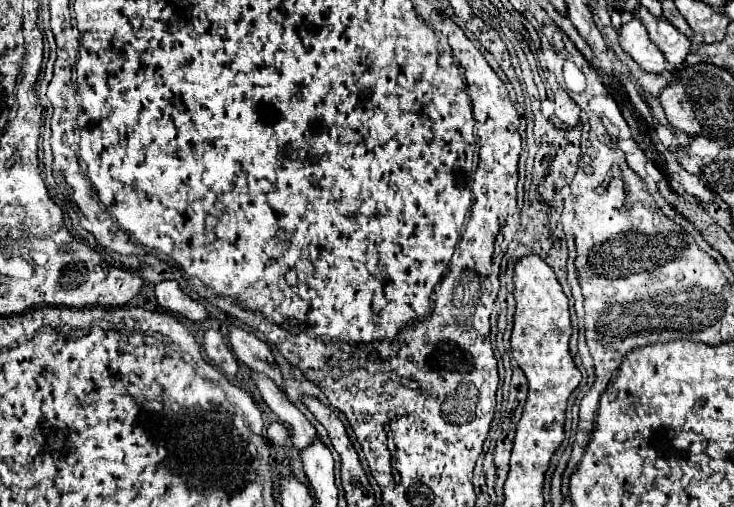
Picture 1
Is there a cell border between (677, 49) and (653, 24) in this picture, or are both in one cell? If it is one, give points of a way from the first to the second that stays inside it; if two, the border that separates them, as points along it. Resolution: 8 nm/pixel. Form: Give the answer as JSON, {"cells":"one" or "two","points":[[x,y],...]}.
{"cells":"one","points":[[671,49],[655,36]]}

